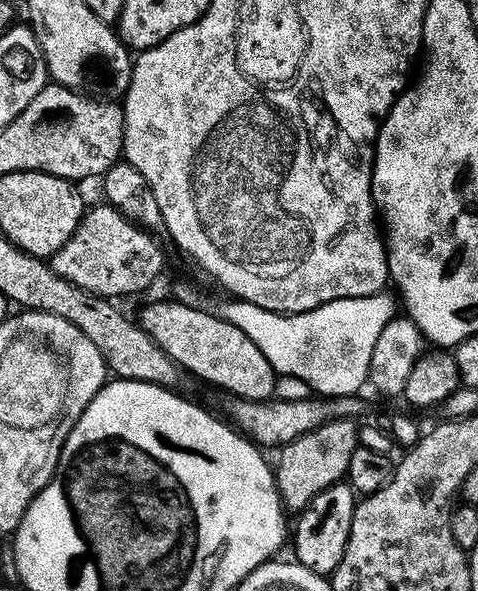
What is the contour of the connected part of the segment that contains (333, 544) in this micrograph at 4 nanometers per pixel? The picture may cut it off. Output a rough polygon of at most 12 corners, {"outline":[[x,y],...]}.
{"outline":[[325,487],[297,514],[297,564],[333,574],[350,541],[356,494]]}

